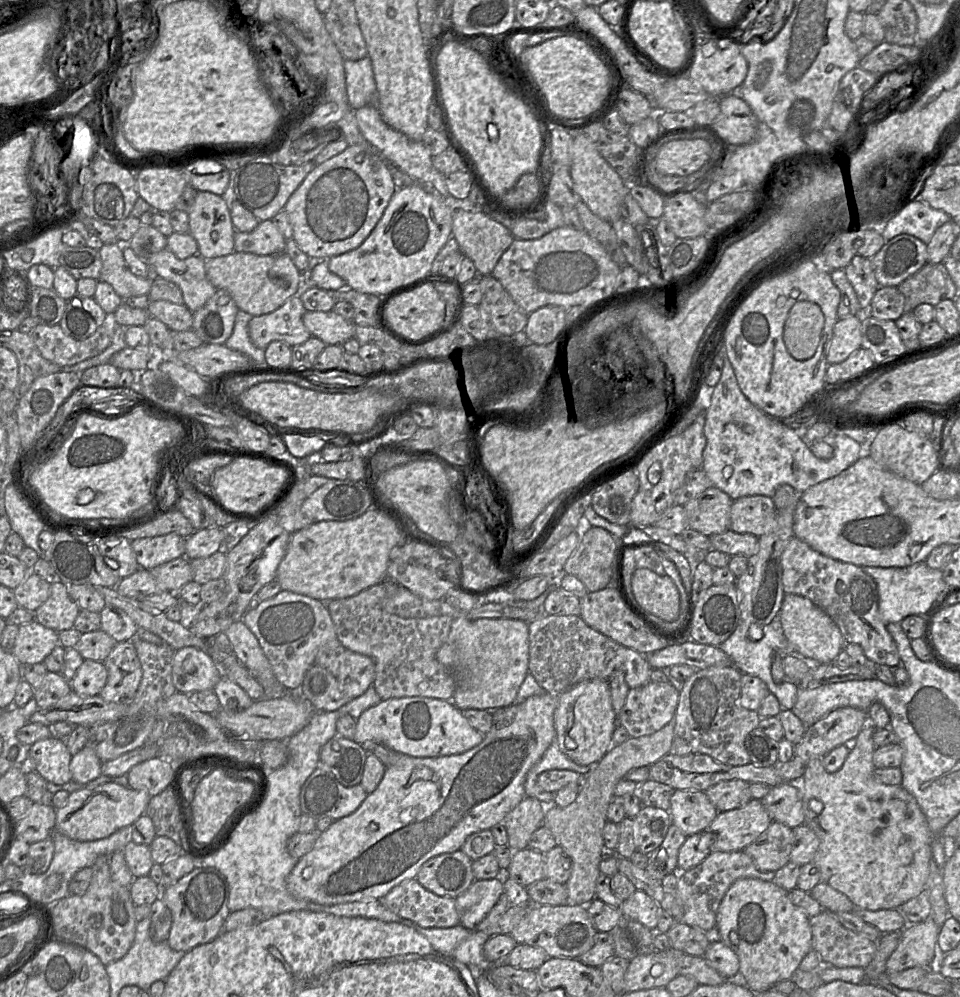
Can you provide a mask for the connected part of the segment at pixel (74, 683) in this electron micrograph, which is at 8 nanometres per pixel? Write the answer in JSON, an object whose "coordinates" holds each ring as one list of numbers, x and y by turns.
{"coordinates":[[84,659,70,681,71,689,81,696,96,696,105,686,107,677,103,662]]}

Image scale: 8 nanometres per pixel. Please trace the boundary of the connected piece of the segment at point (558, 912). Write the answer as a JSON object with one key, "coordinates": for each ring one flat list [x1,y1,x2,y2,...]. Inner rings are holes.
{"coordinates":[[563,904,532,906,510,935,518,944,528,944,545,950,548,957,579,958,594,945,597,930,586,905]]}

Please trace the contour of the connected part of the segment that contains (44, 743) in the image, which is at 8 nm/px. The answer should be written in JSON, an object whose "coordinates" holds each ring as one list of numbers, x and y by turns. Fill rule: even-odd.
{"coordinates":[[51,736,30,746,27,766,34,769,46,782,63,785,72,781,71,759,65,738]]}

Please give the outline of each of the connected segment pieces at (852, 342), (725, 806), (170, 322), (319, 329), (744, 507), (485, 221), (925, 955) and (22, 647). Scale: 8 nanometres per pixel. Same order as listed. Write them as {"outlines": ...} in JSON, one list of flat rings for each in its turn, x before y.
{"outlines":[[[862,314,839,319,833,328,833,336,827,353,828,364,838,364,862,347]],[[741,779,720,781,704,792,718,812,742,808,752,799,750,784]],[[166,300,150,301,147,311,164,323,171,331,192,330,193,312,188,307,174,304]],[[305,311,302,317,310,334,326,345,341,345,354,337,355,324,331,311]],[[743,496,732,503,729,529,761,537,776,527,777,514,778,510,771,497]],[[462,209,452,210,452,237,456,239,459,251,473,261,478,275,491,275,498,260,514,240,510,231,486,211,471,213]],[[932,918,924,922,906,925,895,951,886,962,885,975,913,967,930,968,940,932]],[[33,620,19,626,12,653,21,665,43,663,57,645,59,632]]]}

